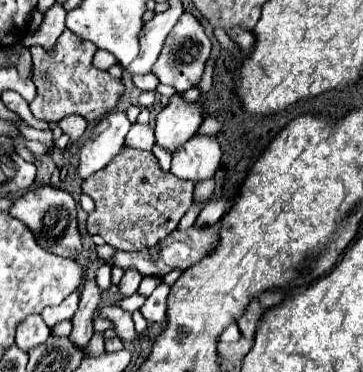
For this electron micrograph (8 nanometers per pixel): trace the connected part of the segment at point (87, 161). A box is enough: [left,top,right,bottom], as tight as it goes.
[78,109,132,179]

